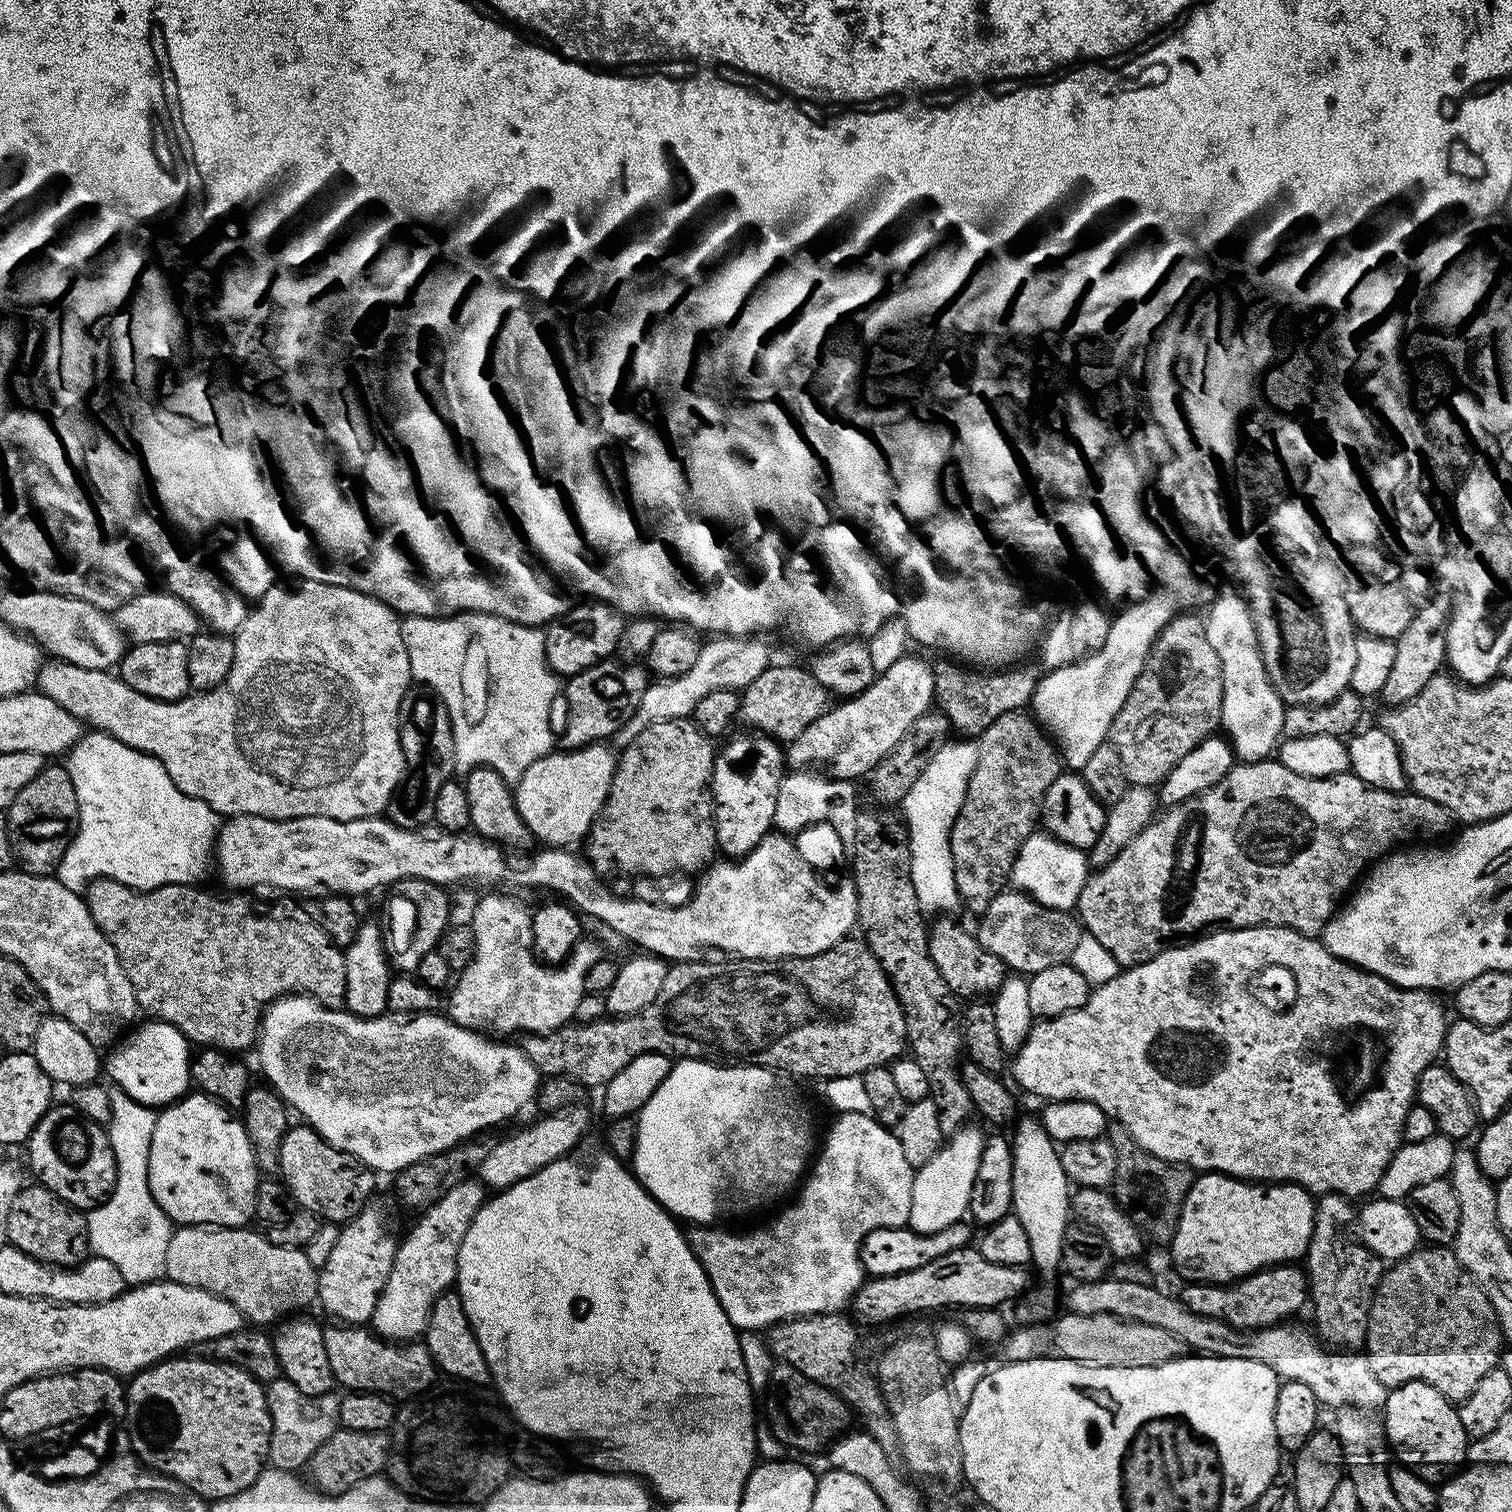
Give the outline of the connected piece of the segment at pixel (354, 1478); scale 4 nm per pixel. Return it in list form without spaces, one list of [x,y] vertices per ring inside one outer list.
[[[337,1427],[334,1434],[330,1434],[330,1438],[326,1438],[326,1442],[322,1442],[322,1446],[318,1446],[318,1450],[314,1450],[314,1454],[308,1460],[306,1465],[307,1479],[319,1491],[329,1495],[337,1496],[339,1492],[350,1490],[356,1484],[368,1480],[372,1476],[379,1476],[385,1471],[388,1463],[388,1453],[390,1451],[390,1436],[388,1432],[371,1432],[370,1430],[350,1430],[349,1428]]]

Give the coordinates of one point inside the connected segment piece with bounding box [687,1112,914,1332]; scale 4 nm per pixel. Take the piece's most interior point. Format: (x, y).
(808, 1261)

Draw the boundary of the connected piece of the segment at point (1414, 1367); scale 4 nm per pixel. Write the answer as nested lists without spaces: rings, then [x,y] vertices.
[[[1420,1246],[1415,1252],[1410,1253],[1406,1257],[1389,1263],[1385,1267],[1384,1274],[1380,1278],[1380,1285],[1376,1288],[1376,1293],[1372,1299],[1370,1306],[1370,1314],[1368,1315],[1368,1333],[1364,1339],[1363,1351],[1366,1353],[1370,1362],[1370,1370],[1374,1370],[1374,1375],[1378,1381],[1382,1382],[1389,1390],[1393,1388],[1401,1388],[1406,1382],[1414,1382],[1421,1380],[1430,1386],[1434,1386],[1434,1390],[1438,1390],[1447,1400],[1459,1402],[1473,1392],[1478,1386],[1478,1382],[1482,1382],[1482,1378],[1486,1378],[1486,1374],[1491,1368],[1497,1367],[1498,1361],[1502,1356],[1502,1333],[1500,1323],[1496,1321],[1496,1312],[1492,1308],[1492,1303],[1483,1288],[1476,1283],[1476,1279],[1464,1269],[1458,1262],[1455,1251],[1448,1246]]]

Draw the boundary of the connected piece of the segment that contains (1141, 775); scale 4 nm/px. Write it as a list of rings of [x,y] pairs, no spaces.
[[[1180,614],[1161,630],[1145,658],[1144,669],[1138,674],[1128,697],[1109,726],[1107,739],[1114,746],[1120,763],[1120,772],[1129,785],[1152,788],[1194,750],[1220,728],[1222,714],[1222,670],[1218,654],[1206,638],[1206,626],[1196,614]]]

